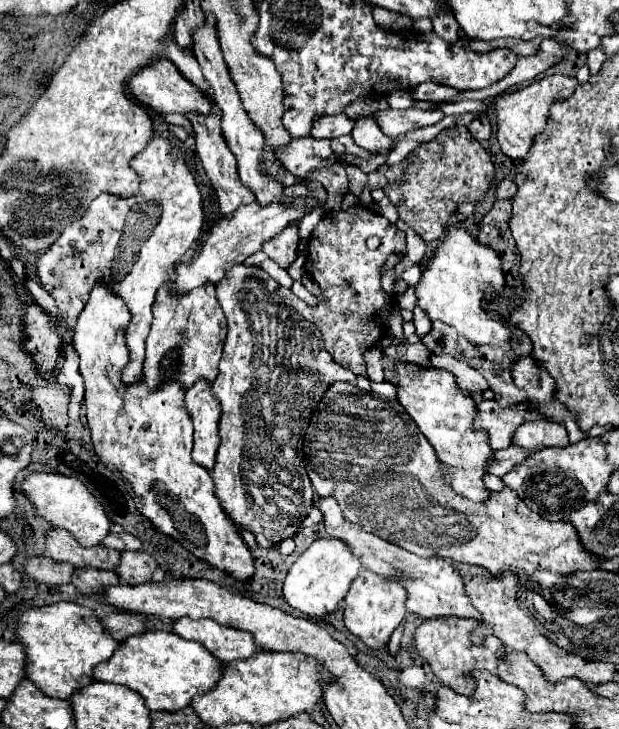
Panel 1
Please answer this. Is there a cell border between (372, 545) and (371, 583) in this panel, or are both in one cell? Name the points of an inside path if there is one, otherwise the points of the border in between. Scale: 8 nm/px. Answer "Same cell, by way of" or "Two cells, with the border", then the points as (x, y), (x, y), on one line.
Two cells, with the border (364, 569), (375, 572), (375, 574), (383, 576), (383, 578), (396, 580), (401, 583), (401, 586), (406, 590), (406, 613)

